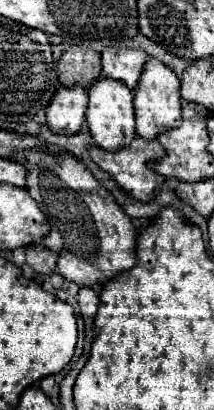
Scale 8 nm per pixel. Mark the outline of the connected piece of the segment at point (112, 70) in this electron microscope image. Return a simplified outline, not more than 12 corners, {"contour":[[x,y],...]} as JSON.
{"contour":[[105,48],[103,76],[135,90],[147,54],[127,48]]}

